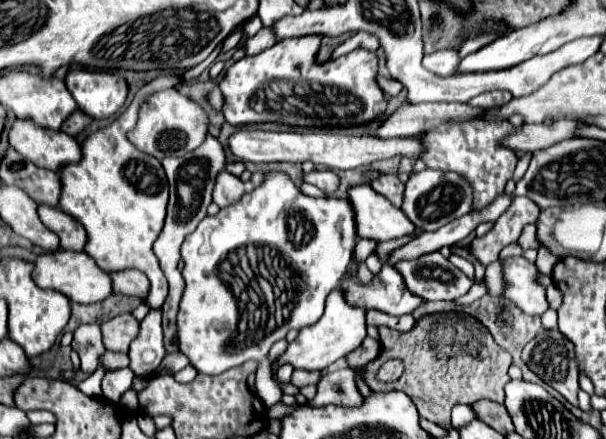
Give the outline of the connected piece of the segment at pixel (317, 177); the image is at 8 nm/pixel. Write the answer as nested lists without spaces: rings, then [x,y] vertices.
[[[317,170],[317,172],[305,174],[303,180],[317,186],[317,188],[321,188],[327,196],[337,192],[337,188],[339,188],[339,176],[335,172],[331,172],[331,170]]]

